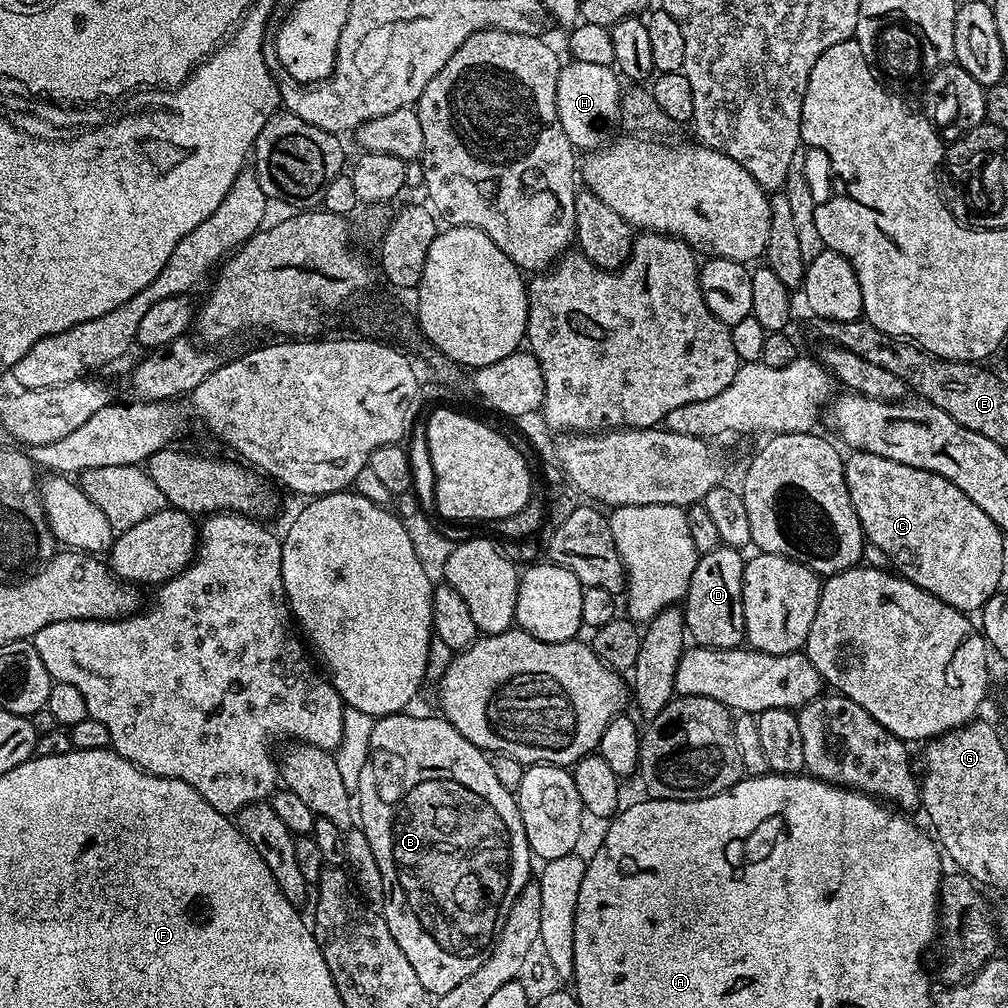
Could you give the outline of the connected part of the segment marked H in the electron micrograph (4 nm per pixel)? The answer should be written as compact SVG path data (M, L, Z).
M569 59L561 67L556 109L562 130L566 130L566 138L570 138L573 148L595 150L605 143L604 135L608 132L608 124L615 125L620 114L621 91L622 80L615 67L597 66L573 59Z

